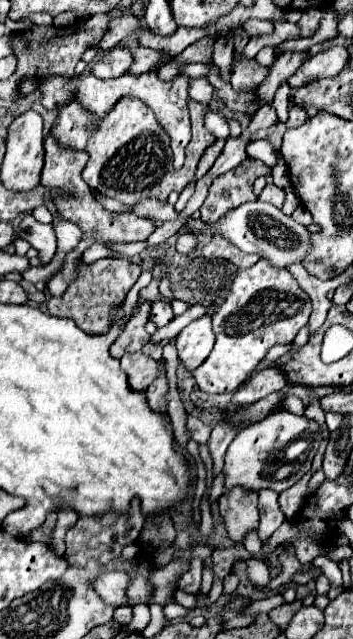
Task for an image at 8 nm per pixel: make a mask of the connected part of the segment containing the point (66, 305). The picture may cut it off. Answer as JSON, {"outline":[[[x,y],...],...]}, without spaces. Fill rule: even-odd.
{"outline":[[[99,259],[93,265],[81,263],[79,277],[69,285],[61,297],[47,301],[47,311],[55,317],[73,319],[85,333],[105,335],[111,329],[111,311],[119,309],[125,301],[125,295],[139,279],[139,265],[129,259]]]}

